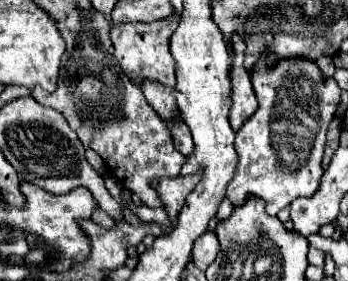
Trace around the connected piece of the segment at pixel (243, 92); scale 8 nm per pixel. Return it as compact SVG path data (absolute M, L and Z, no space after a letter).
M234 33L228 47L230 47L230 57L232 57L230 81L232 81L232 93L234 93L234 105L230 109L230 125L234 131L238 131L242 127L242 123L254 115L254 111L258 109L258 101L252 91L250 73L244 67L246 45L244 45L242 37L238 33Z

